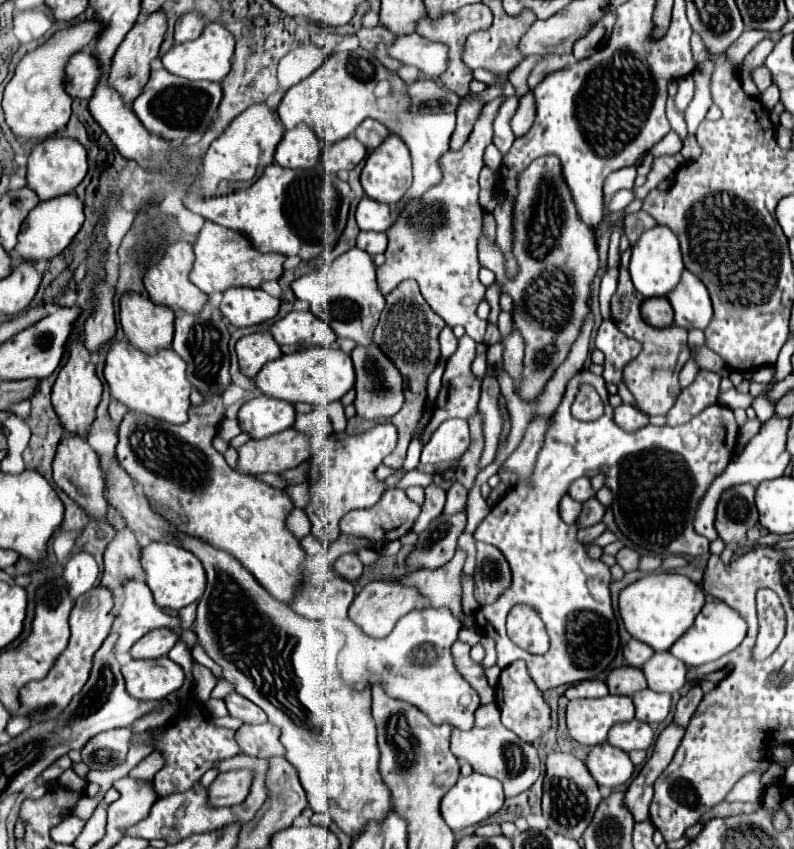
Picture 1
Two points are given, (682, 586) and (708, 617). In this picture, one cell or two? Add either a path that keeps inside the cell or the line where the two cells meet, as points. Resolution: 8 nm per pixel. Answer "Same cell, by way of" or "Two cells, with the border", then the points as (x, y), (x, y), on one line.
Two cells, with the border (669, 651), (671, 646), (693, 625), (695, 618), (699, 615), (701, 608), (703, 608), (708, 599)

